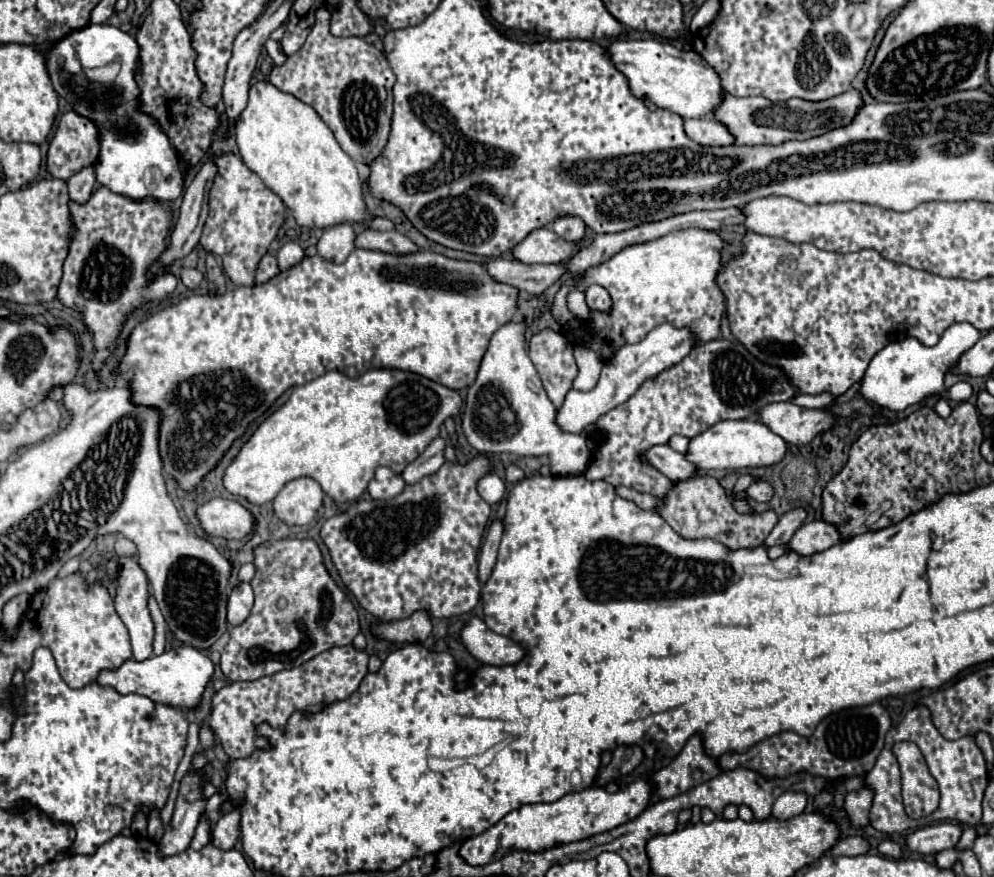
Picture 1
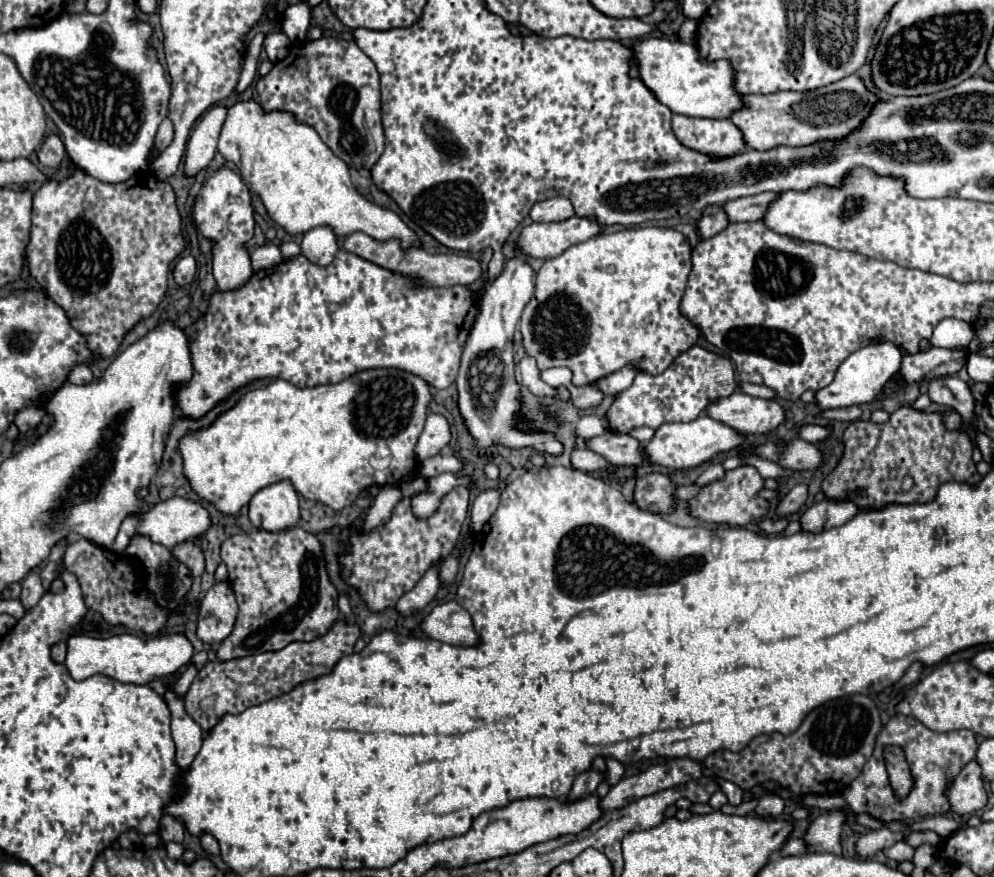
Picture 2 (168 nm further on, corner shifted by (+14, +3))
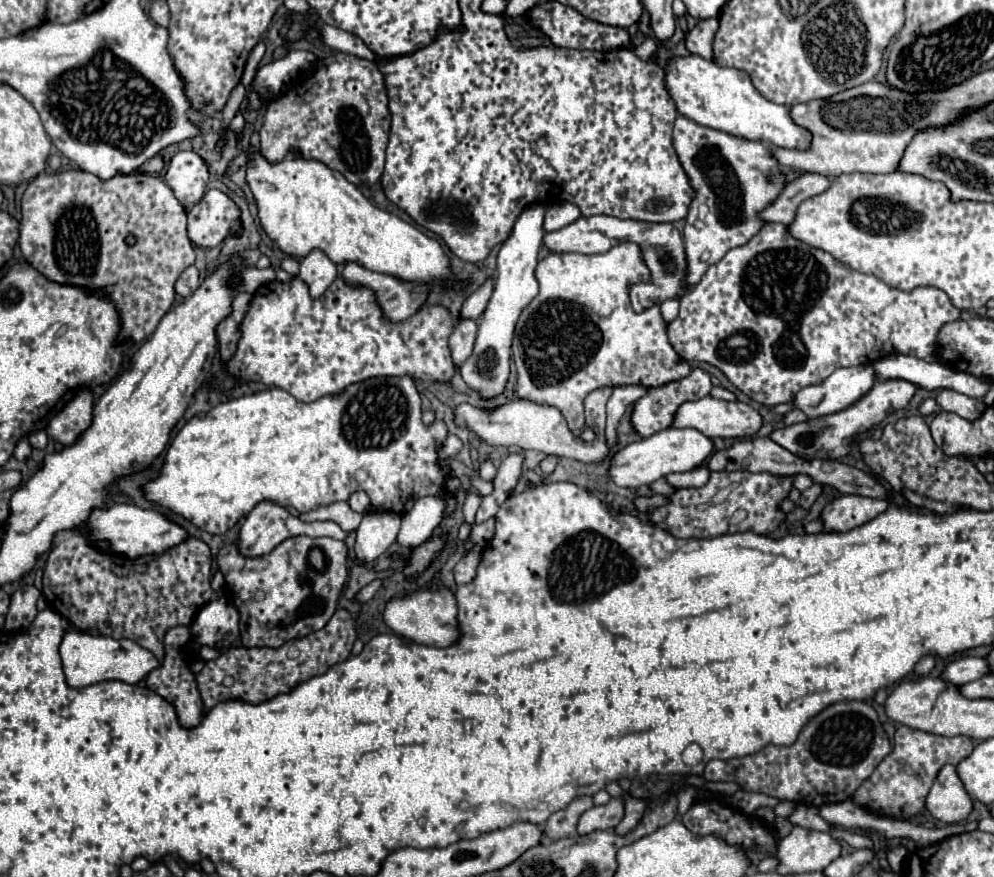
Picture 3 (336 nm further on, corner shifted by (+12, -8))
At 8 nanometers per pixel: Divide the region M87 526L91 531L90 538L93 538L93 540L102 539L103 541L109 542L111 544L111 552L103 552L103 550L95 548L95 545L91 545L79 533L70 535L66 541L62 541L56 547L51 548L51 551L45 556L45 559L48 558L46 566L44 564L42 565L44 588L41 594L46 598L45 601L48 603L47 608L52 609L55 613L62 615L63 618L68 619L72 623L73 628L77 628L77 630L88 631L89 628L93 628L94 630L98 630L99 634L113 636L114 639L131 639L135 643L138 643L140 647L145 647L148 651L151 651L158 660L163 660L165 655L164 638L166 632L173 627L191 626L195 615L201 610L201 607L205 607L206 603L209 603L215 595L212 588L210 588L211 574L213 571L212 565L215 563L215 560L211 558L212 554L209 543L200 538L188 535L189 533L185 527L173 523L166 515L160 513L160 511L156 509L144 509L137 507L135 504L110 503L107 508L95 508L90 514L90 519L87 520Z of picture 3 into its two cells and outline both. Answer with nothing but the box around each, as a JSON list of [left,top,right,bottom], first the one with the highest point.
[[87,504,191,559],[43,533,214,660]]

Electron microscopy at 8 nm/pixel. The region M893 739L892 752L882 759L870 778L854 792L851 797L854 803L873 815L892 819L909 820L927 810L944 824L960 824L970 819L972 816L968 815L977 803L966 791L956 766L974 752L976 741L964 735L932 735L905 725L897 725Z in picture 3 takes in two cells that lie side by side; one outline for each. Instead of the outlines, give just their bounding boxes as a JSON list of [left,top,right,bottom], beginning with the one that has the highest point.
[[851,725,976,820],[926,764,977,824]]

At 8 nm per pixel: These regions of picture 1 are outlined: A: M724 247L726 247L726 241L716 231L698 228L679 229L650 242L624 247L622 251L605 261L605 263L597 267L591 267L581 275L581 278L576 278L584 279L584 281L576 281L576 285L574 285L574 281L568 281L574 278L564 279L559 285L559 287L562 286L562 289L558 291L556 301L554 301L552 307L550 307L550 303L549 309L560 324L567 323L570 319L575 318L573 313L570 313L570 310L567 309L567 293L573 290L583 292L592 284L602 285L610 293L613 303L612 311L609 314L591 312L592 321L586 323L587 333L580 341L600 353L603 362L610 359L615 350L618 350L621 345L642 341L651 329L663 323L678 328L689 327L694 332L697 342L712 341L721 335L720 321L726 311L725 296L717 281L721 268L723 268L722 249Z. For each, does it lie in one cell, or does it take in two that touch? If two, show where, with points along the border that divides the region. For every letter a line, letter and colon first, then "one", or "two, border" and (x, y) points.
A: one

